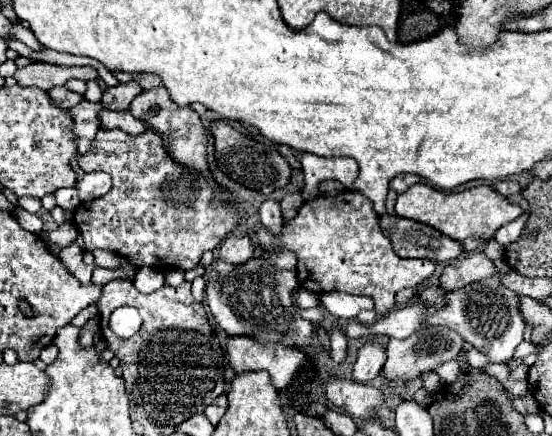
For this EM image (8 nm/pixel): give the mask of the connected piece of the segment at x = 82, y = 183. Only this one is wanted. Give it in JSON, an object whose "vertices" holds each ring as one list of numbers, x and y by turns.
{"vertices":[[98,171,98,173,86,173,84,177,80,177,74,187,78,191,78,199,84,203,84,201,92,201,92,199,106,195,110,191,112,183,106,173]]}

